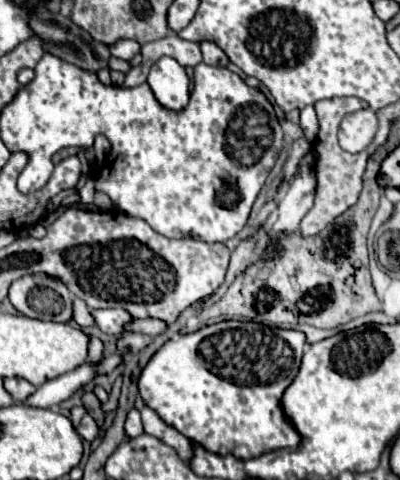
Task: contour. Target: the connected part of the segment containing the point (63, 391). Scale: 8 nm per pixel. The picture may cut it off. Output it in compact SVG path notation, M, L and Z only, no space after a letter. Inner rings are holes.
M113 354L113 356L105 358L103 362L99 362L97 366L83 364L79 368L75 368L73 372L67 372L67 374L63 374L63 376L59 376L55 380L49 380L43 386L39 386L37 392L33 396L29 396L25 404L35 406L35 408L55 408L63 400L67 400L71 394L75 394L75 392L83 390L87 384L91 384L93 378L99 372L109 374L119 362L121 362L121 356Z

